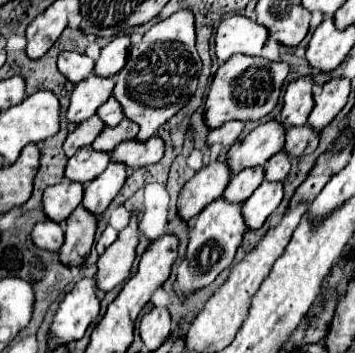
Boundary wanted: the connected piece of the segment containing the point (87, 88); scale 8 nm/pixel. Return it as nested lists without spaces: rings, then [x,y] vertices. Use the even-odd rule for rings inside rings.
[[[90,75],[80,85],[76,85],[66,111],[68,123],[80,125],[84,119],[94,115],[96,109],[112,95],[112,87],[114,79],[100,79],[96,75]]]

